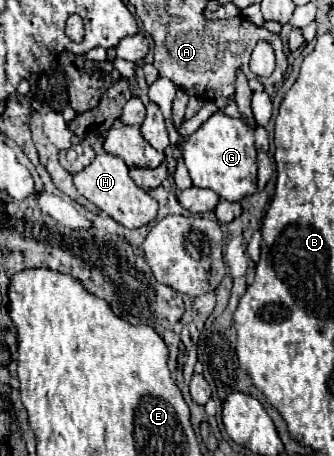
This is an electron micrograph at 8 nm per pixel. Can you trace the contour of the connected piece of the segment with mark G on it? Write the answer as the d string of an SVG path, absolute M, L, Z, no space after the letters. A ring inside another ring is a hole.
M222 110L212 114L194 134L184 140L184 162L196 188L210 188L228 202L256 194L256 146L254 132L244 120L226 116Z

